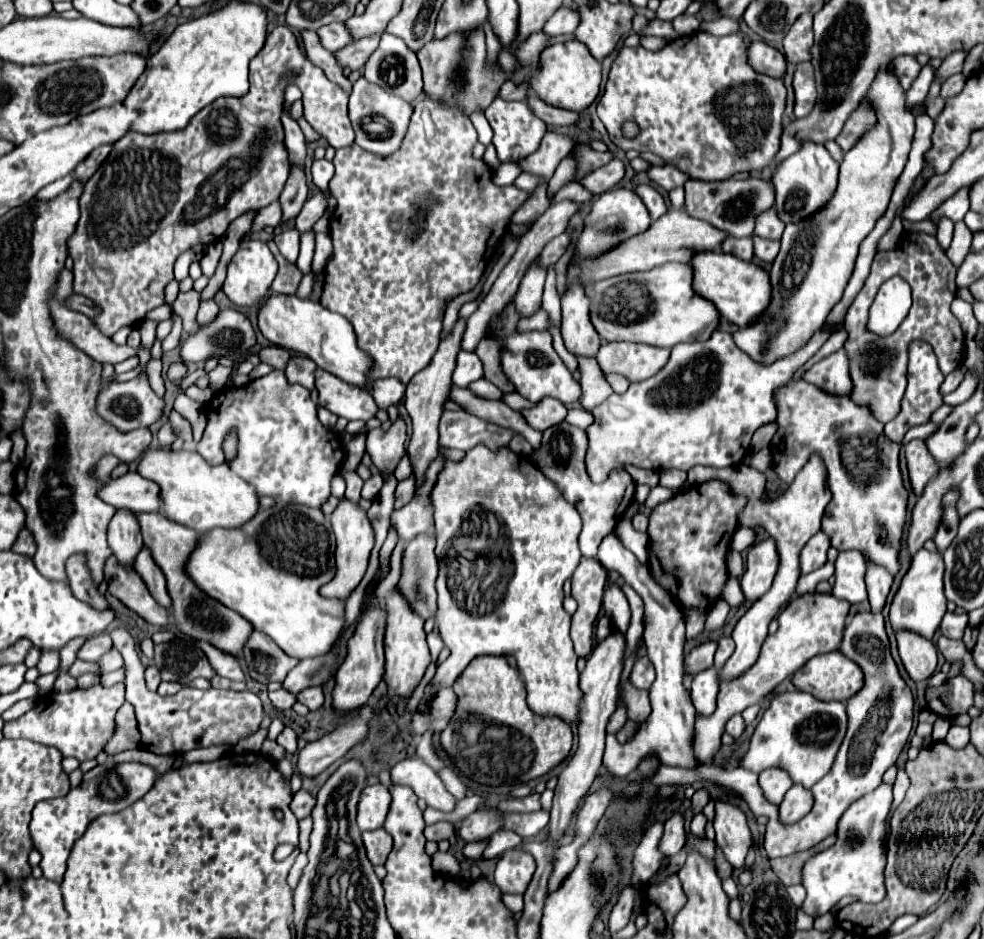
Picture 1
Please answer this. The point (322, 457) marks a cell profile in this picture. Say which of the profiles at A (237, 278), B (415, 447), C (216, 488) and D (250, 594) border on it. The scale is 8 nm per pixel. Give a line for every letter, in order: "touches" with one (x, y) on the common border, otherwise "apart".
A: apart
B: apart
C: touches (243, 479)
D: touches (298, 503)

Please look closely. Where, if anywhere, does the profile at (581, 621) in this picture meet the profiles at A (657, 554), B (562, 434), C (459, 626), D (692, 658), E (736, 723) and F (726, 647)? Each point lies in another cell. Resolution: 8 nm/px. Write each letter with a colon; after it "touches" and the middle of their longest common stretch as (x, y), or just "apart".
A: apart
B: touches (589, 556)
C: touches (571, 638)
D: apart
E: apart
F: apart

